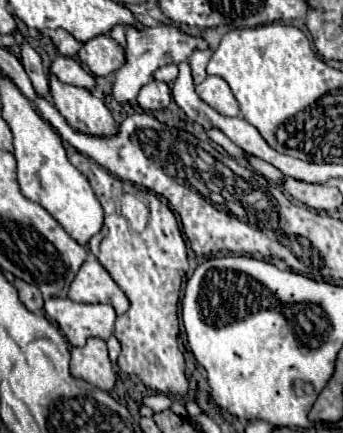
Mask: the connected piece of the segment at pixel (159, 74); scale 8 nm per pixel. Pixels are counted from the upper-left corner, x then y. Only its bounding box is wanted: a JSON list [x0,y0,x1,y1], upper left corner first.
[154,65,178,83]

